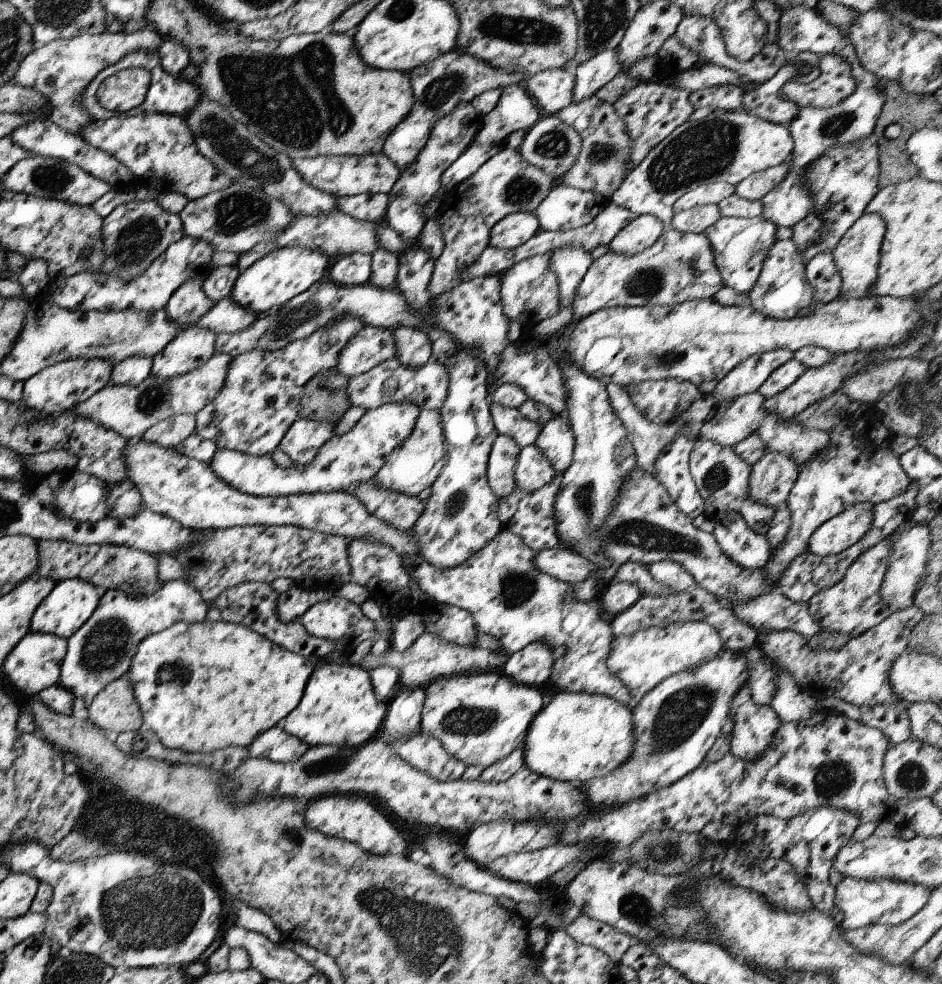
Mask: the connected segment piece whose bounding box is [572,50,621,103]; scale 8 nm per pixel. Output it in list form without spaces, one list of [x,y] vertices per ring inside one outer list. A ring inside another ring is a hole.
[[[602,51],[590,60],[579,64],[575,70],[573,102],[579,103],[594,96],[598,90],[606,86],[618,73],[621,64],[616,51]]]

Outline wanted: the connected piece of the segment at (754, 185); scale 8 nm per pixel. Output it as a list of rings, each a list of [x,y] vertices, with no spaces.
[[[792,156],[784,159],[778,166],[768,167],[763,171],[752,173],[735,186],[735,193],[748,200],[761,200],[773,188],[776,188],[789,173]]]

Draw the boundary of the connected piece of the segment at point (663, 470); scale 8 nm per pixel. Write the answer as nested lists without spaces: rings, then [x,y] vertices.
[[[680,432],[658,456],[654,474],[676,506],[692,519],[705,510],[704,499],[700,496],[689,469],[690,453],[698,440],[689,439]]]

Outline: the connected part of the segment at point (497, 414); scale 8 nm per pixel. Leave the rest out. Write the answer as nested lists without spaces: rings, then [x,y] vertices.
[[[489,392],[489,409],[498,435],[506,435],[512,438],[518,446],[534,445],[539,437],[541,424],[528,420],[521,415],[519,409],[504,407],[503,404],[492,402],[493,392]]]

